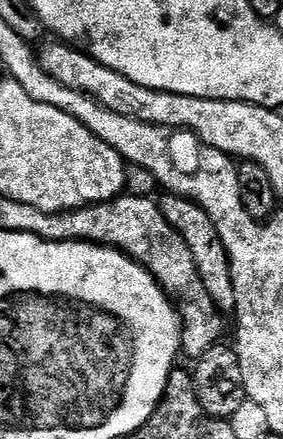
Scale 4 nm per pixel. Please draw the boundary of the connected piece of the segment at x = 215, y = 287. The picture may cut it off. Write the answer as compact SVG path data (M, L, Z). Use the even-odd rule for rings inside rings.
M176 194L163 196L159 200L163 218L167 218L169 225L187 242L187 246L191 249L191 258L195 258L199 278L203 278L203 286L207 290L207 294L211 294L211 302L215 302L215 306L222 314L236 313L235 286L231 282L229 255L219 238L219 230L215 230L215 222L211 222L211 218L207 218L207 210L203 210L188 196Z

